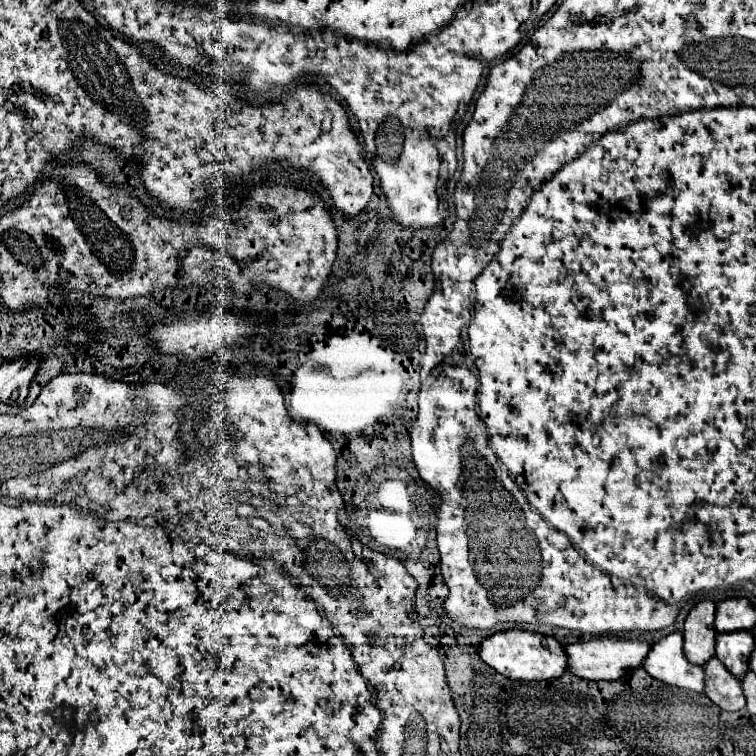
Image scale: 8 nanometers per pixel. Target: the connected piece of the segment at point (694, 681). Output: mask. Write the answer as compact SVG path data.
M671 633L651 645L645 657L643 669L649 671L657 681L675 685L681 689L703 691L703 669L691 665L683 655L683 635Z

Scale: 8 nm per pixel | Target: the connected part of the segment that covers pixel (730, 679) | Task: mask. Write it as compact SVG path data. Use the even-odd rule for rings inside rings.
M717 657L703 665L705 669L705 695L725 711L739 711L745 707L741 681L737 681Z

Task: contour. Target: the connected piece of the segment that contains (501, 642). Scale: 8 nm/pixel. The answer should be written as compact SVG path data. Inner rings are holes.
M509 629L493 633L491 637L483 639L479 643L479 657L493 667L497 673L521 679L521 681L541 681L541 679L555 679L561 677L561 673L567 671L567 655L563 647L557 643L551 635L541 635L535 631L521 631L521 629Z

